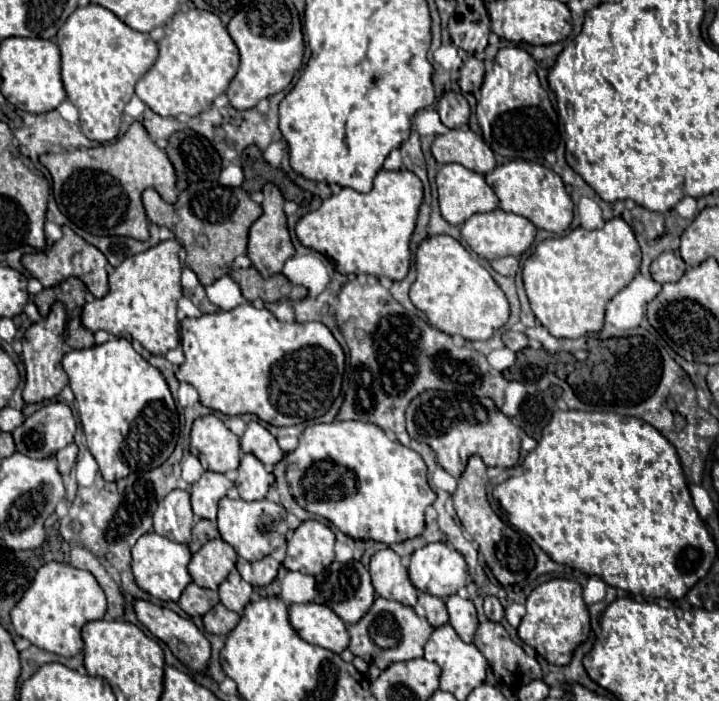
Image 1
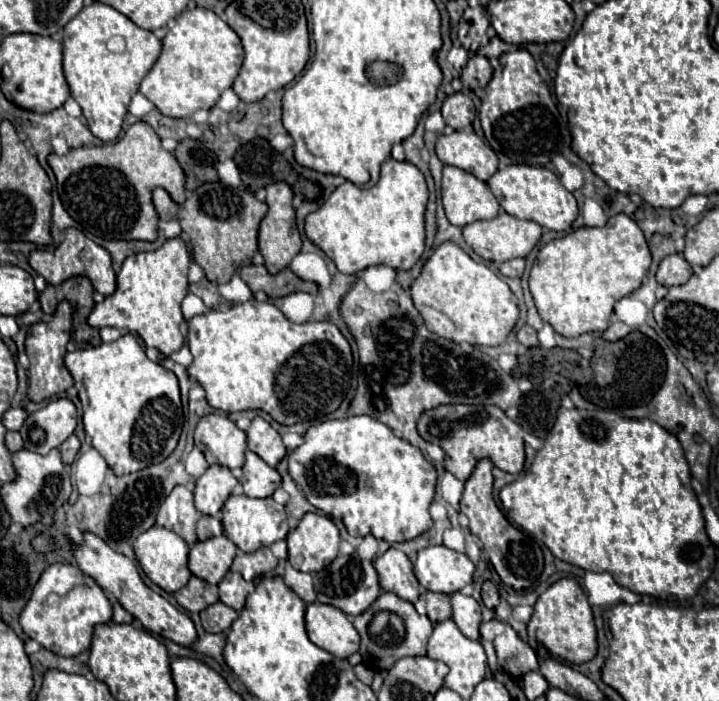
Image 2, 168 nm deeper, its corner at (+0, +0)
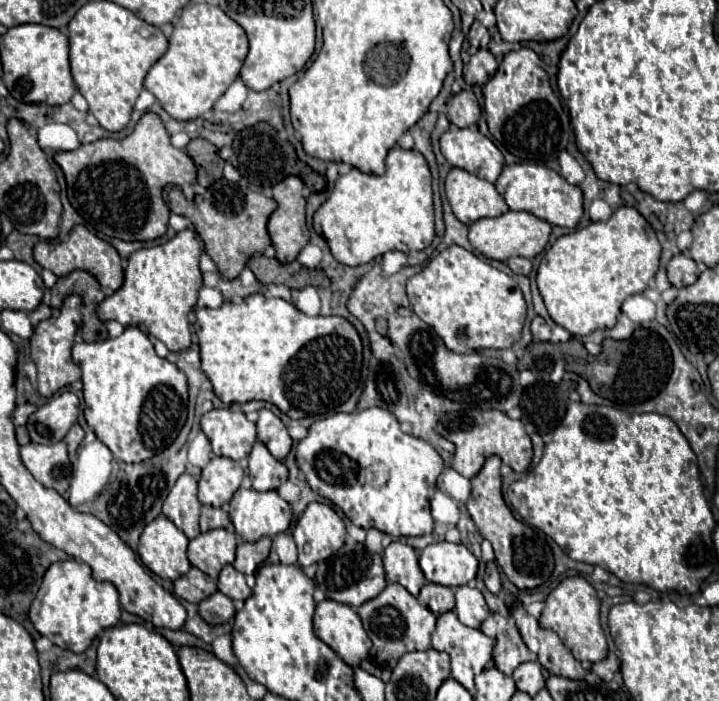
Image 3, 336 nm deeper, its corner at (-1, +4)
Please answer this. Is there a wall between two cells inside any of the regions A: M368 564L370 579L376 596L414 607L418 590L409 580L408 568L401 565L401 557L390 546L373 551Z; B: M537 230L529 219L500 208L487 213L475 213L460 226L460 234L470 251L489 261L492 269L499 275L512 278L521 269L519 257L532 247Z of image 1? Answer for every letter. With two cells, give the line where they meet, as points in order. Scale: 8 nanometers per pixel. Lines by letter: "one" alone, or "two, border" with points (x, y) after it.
A: one
B: two, border (518, 257), (513, 255), (500, 256), (490, 262)

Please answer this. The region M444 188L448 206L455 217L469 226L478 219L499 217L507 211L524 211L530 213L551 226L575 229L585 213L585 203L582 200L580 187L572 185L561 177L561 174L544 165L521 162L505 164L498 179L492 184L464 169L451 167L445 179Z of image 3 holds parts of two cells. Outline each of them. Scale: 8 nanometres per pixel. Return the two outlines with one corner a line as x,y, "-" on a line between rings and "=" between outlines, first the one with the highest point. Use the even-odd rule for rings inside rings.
527,162
505,164
493,185
508,204
509,210
530,213
551,226
558,225
573,230
586,211
580,187
568,183
561,174
544,165
=
451,167
444,188
448,206
455,217
469,226
478,219
499,217
509,211
508,204
490,181
464,169

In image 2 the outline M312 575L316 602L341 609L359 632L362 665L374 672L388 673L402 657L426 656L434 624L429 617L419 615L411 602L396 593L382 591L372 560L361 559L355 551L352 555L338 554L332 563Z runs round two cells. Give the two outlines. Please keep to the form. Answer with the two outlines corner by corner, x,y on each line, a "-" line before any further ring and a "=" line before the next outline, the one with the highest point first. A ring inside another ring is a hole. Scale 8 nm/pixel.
355,551
352,555
338,554
332,563
312,575
316,602
333,605
346,613
348,617
361,615
382,593
373,561
361,559
=
382,591
382,593
379,594
379,598
377,598
366,611
363,611
361,615
350,617
355,629
359,632
360,649
358,653
363,657
362,665
369,667
369,669
374,672
382,671
383,673
388,673
391,667
393,667
393,664
397,662
398,659
402,659
402,657
426,656
427,642
429,637
431,637
434,624
429,617
419,615
415,610
411,602
401,599
396,593

